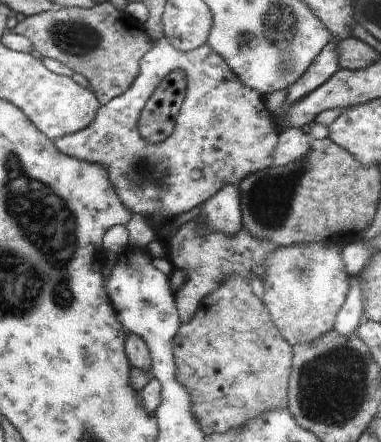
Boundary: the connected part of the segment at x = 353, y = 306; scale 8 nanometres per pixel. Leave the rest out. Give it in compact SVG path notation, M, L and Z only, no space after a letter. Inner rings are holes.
M351 275L348 282L346 299L336 314L334 329L343 336L351 336L355 333L363 318L364 302L358 275Z

